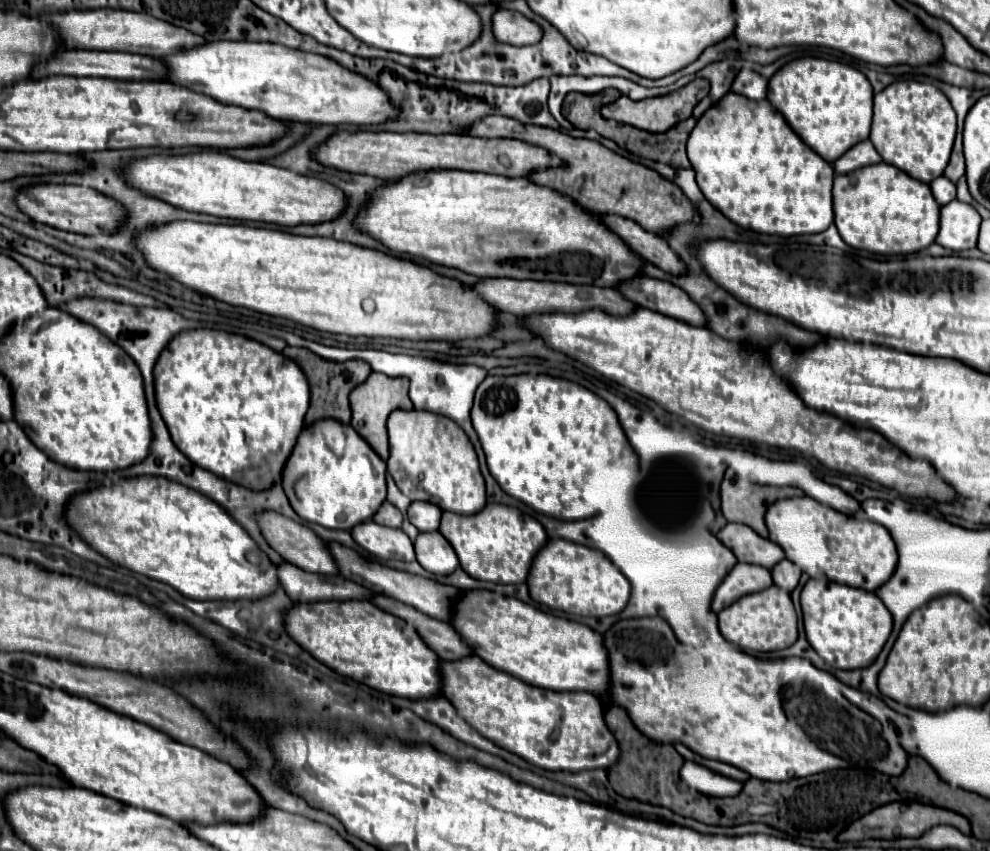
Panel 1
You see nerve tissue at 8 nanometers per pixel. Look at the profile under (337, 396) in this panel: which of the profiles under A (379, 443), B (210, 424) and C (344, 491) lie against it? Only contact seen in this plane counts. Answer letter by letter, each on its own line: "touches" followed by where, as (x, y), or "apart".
A: touches (349, 395)
B: touches (306, 379)
C: touches (329, 418)

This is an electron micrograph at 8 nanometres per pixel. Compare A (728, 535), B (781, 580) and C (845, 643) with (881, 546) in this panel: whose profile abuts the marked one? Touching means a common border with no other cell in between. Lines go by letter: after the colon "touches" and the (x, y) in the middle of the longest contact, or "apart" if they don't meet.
A: touches (777, 544)
B: touches (793, 562)
C: touches (840, 583)

